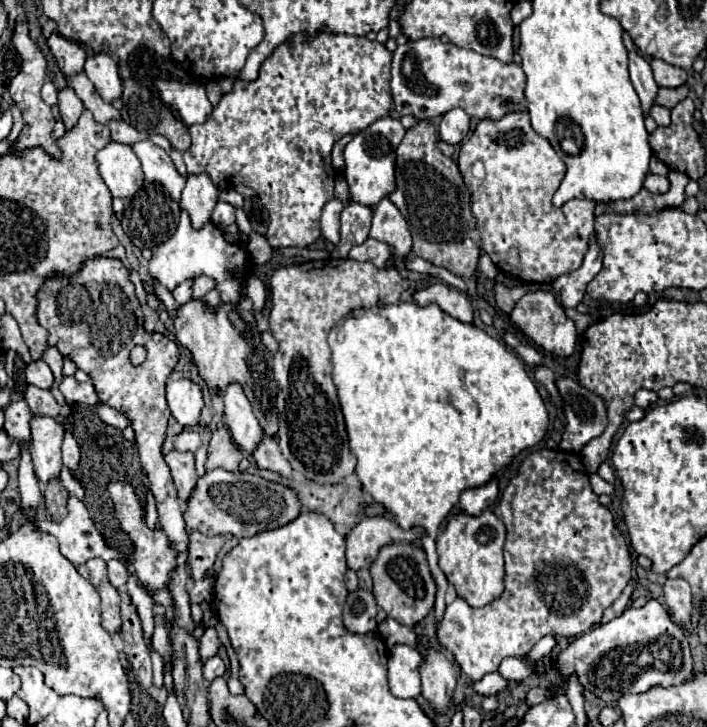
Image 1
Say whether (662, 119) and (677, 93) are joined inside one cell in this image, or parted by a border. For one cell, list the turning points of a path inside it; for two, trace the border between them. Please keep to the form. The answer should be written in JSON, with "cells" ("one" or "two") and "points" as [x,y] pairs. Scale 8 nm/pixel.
{"cells":"two","points":[[655,102],[657,102],[659,105],[662,105],[663,107],[667,107],[667,109],[670,110]]}

